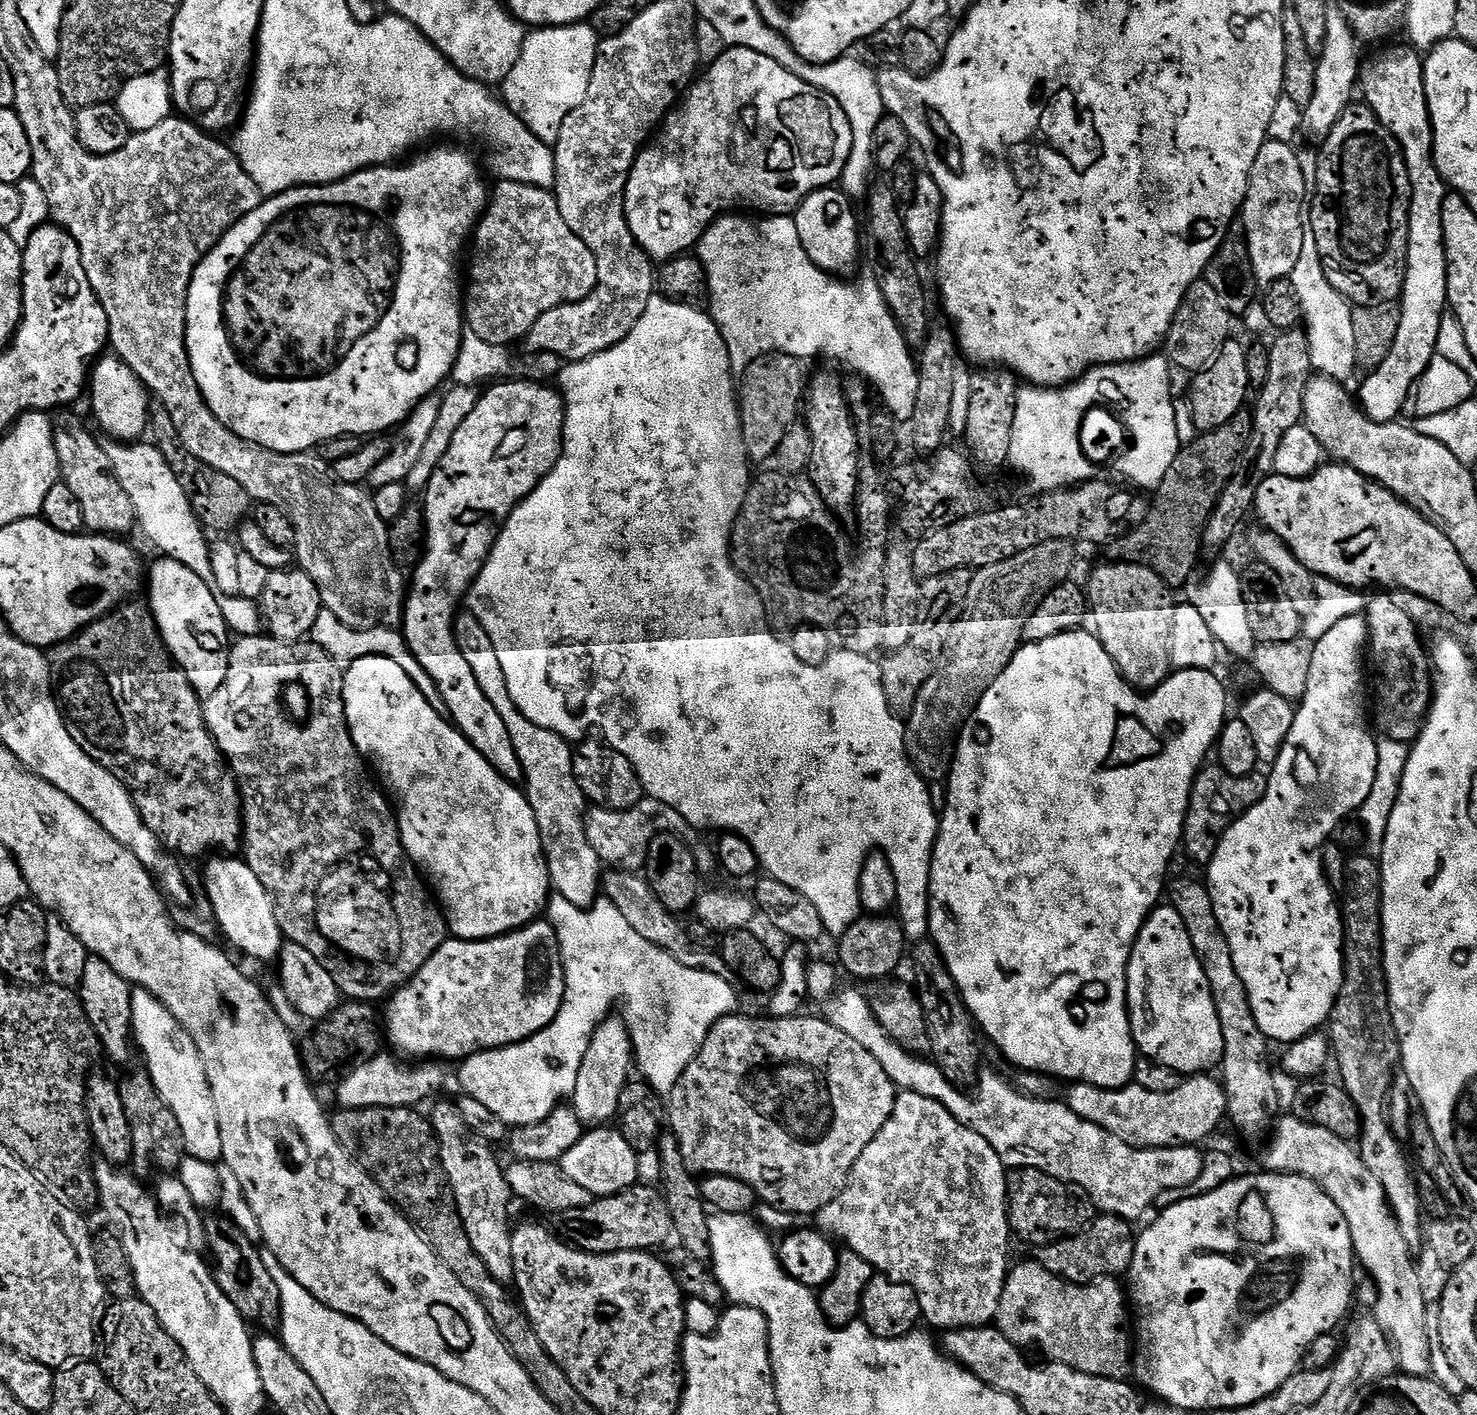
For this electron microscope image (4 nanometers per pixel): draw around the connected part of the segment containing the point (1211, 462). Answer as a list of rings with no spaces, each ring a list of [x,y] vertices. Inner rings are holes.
[[[1241,410],[1226,426],[1218,426],[1213,432],[1201,432],[1196,440],[1183,445],[1170,470],[1166,470],[1166,478],[1162,478],[1159,488],[1155,489],[1156,501],[1151,501],[1144,520],[1107,545],[1107,559],[1149,568],[1169,589],[1183,589],[1193,579],[1192,571],[1202,553],[1204,527],[1240,461],[1246,442],[1250,442],[1251,429],[1251,411]]]

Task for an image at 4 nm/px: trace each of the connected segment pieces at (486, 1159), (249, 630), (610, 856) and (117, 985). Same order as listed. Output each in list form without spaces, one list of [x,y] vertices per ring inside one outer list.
[[[444,1100],[441,1104],[435,1104],[431,1105],[433,1108],[432,1112],[430,1111],[432,1129],[440,1147],[440,1157],[442,1166],[446,1170],[448,1185],[454,1194],[454,1202],[458,1206],[462,1226],[466,1230],[466,1238],[470,1238],[470,1246],[474,1246],[474,1254],[478,1254],[478,1258],[482,1258],[482,1262],[486,1262],[486,1270],[490,1270],[494,1279],[501,1282],[511,1281],[514,1274],[514,1262],[510,1254],[512,1228],[510,1223],[508,1224],[508,1207],[514,1204],[514,1197],[504,1178],[502,1163],[500,1164],[499,1158],[492,1153],[493,1145],[474,1130],[470,1130],[470,1126],[466,1126],[466,1121],[460,1113],[459,1103],[452,1101],[451,1104],[450,1101]]]
[[[108,442],[104,444],[104,452],[110,458],[114,474],[118,482],[122,482],[122,490],[130,494],[130,502],[136,511],[139,527],[144,527],[148,540],[163,554],[174,562],[182,562],[182,566],[190,566],[198,578],[207,584],[214,585],[217,593],[225,592],[228,596],[219,597],[222,618],[226,618],[229,633],[237,637],[259,636],[262,632],[262,617],[255,600],[247,600],[238,590],[238,548],[228,538],[216,538],[212,549],[208,552],[208,544],[204,541],[205,529],[196,518],[192,503],[186,498],[174,470],[168,465],[168,459],[162,455],[155,443],[145,442]]]
[[[651,798],[642,799],[633,808],[617,812],[611,812],[608,808],[589,807],[584,825],[586,838],[590,838],[590,846],[594,846],[601,865],[612,870],[635,873],[639,873],[648,861],[648,847],[657,834],[669,832],[688,838],[694,832],[692,825],[686,822],[686,818],[682,818],[682,814],[678,814],[678,810],[666,806],[666,802]]]
[[[89,955],[78,989],[80,1005],[86,1010],[90,1026],[94,1026],[94,1034],[100,1039],[103,1055],[109,1056],[116,1064],[130,1059],[134,1053],[132,989],[133,985],[124,980],[122,974],[110,966],[110,962],[102,962],[102,958]]]

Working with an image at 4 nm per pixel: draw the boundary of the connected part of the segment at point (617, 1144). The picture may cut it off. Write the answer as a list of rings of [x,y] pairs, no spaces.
[[[596,1126],[584,1133],[579,1142],[560,1157],[558,1163],[564,1176],[578,1186],[585,1187],[594,1198],[599,1198],[612,1196],[633,1187],[640,1178],[638,1160],[640,1160],[639,1155],[626,1142],[619,1129],[612,1126]]]

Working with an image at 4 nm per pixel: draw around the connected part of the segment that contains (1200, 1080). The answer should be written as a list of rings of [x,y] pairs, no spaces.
[[[1212,1074],[1189,1076],[1178,1086],[1178,1090],[1170,1090],[1166,1094],[1154,1094],[1154,1090],[1146,1090],[1135,1082],[1124,1088],[1096,1088],[1093,1084],[1073,1083],[1066,1097],[1066,1103],[1078,1118],[1086,1118],[1086,1122],[1094,1122],[1094,1126],[1104,1127],[1114,1138],[1122,1138],[1135,1148],[1179,1148],[1196,1146],[1204,1140],[1225,1119],[1228,1110],[1228,1095],[1224,1085]]]

